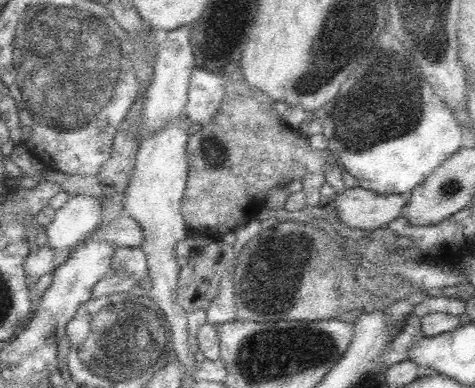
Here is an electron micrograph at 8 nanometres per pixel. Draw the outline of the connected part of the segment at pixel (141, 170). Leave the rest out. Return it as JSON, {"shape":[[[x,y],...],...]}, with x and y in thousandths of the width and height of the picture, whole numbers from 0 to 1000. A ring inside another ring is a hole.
{"shape":[[[371,304],[347,330],[324,340],[295,366],[276,469],[257,510],[257,539],[295,580],[301,626],[295,637],[309,660],[314,716],[320,742],[309,753],[343,802],[360,845],[362,899],[371,925],[389,943],[411,948],[421,920],[402,899],[396,856],[396,807],[375,781],[375,716],[385,675],[373,665],[373,624],[398,611],[398,590],[383,557],[381,526],[396,464],[394,361],[406,330],[398,330],[389,304]]]}

